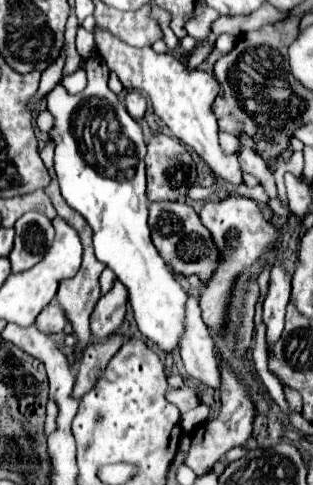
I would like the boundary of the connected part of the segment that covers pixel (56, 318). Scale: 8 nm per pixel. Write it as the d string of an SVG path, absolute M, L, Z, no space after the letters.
M50 302L36 318L36 328L42 332L42 334L58 334L62 332L66 326L66 316L64 312L56 306L56 302Z

